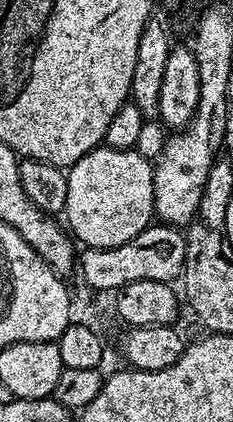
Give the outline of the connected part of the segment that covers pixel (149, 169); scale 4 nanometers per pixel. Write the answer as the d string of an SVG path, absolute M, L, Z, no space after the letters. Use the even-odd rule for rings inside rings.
M101 144L95 150L91 150L86 156L82 156L82 160L75 162L67 171L68 187L66 188L66 204L64 205L63 217L65 219L68 218L68 222L66 221L67 229L77 243L84 242L80 244L83 244L85 247L118 248L118 244L126 244L130 240L134 240L134 236L138 236L138 232L142 232L147 226L153 225L156 212L154 208L154 176L152 175L154 166L151 161L147 162L140 153L141 151L139 149L115 150L114 148Z

